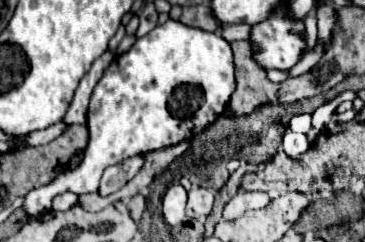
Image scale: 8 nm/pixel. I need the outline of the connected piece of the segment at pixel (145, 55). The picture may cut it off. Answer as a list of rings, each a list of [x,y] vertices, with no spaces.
[[[173,19],[157,25],[145,37],[139,37],[129,51],[115,57],[115,67],[111,65],[93,89],[87,111],[89,143],[83,167],[63,171],[49,185],[31,189],[21,209],[29,217],[43,215],[51,211],[53,197],[65,191],[75,195],[93,193],[105,167],[191,139],[223,115],[233,89],[235,65],[229,41]]]

